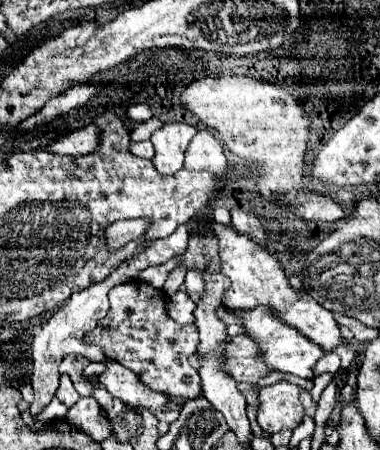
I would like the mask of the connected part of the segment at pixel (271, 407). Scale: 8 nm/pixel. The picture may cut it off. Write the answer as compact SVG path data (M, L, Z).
M279 381L259 391L257 423L265 433L277 433L283 427L295 429L303 419L299 387L289 381Z

